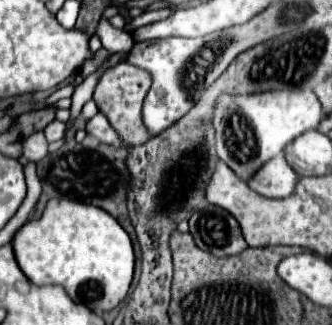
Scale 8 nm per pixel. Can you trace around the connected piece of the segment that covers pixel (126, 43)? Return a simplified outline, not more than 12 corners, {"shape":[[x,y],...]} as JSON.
{"shape":[[99,21],[95,33],[103,49],[123,53],[133,47],[131,35]]}

